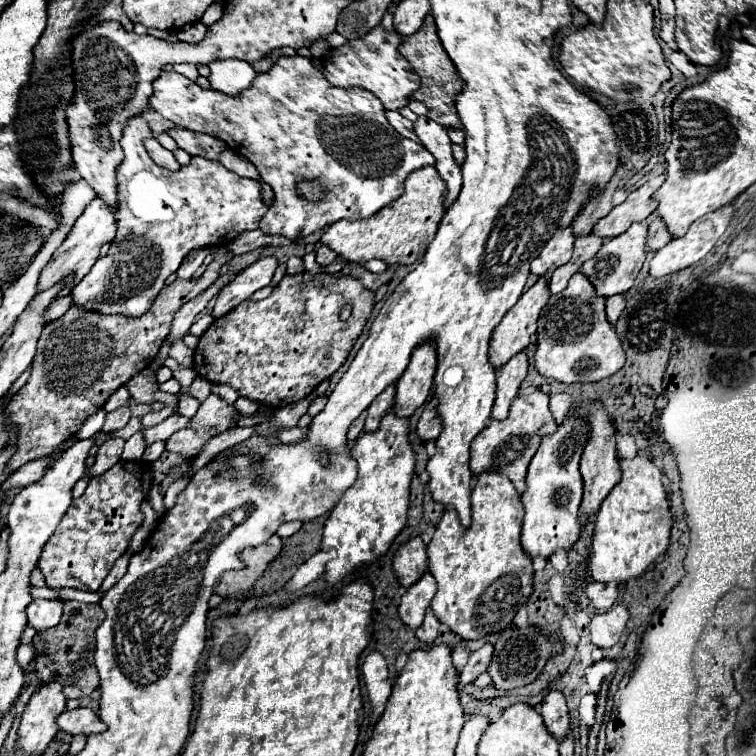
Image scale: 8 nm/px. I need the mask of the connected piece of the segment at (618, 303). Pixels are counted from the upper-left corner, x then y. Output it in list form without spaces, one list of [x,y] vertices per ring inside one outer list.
[[[608,296],[606,298],[606,316],[608,316],[608,322],[614,324],[620,314],[624,310],[624,296]]]

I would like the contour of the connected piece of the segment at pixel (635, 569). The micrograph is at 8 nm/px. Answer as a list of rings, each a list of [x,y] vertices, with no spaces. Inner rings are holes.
[[[634,456],[620,460],[622,478],[612,492],[600,504],[594,520],[592,554],[588,558],[590,576],[596,582],[626,582],[640,576],[650,562],[662,556],[668,548],[670,538],[670,506],[662,486],[662,472],[648,456]]]

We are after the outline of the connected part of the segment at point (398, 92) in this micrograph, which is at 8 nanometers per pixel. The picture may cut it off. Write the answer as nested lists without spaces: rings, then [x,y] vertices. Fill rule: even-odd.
[[[378,26],[378,28],[370,30],[368,34],[364,34],[362,38],[348,40],[344,46],[328,50],[328,54],[324,56],[322,72],[328,78],[328,82],[334,84],[334,86],[340,86],[340,88],[350,88],[350,86],[366,88],[374,96],[380,98],[384,108],[398,110],[398,108],[406,106],[408,96],[416,88],[420,88],[420,76],[416,76],[416,72],[412,70],[408,60],[398,52],[400,44],[394,42],[394,40],[402,42],[400,34],[396,34],[396,32],[388,34]]]

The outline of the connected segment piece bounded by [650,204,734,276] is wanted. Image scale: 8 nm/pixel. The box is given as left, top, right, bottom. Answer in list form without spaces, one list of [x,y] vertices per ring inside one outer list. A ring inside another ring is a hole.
[[[726,204],[726,208],[718,208],[716,212],[710,212],[696,220],[682,238],[672,238],[654,254],[650,260],[650,274],[666,276],[702,260],[712,250],[716,240],[724,234],[732,216],[734,204]]]

